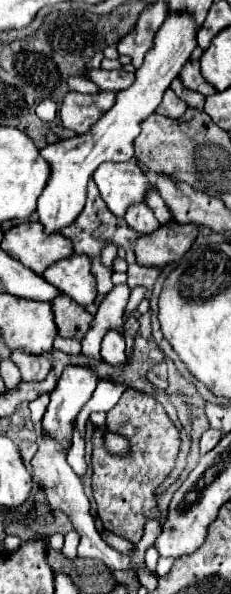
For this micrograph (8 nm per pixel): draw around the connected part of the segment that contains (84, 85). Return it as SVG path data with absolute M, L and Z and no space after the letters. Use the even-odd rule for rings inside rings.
M68 77L68 89L78 93L98 93L98 87L86 77Z

